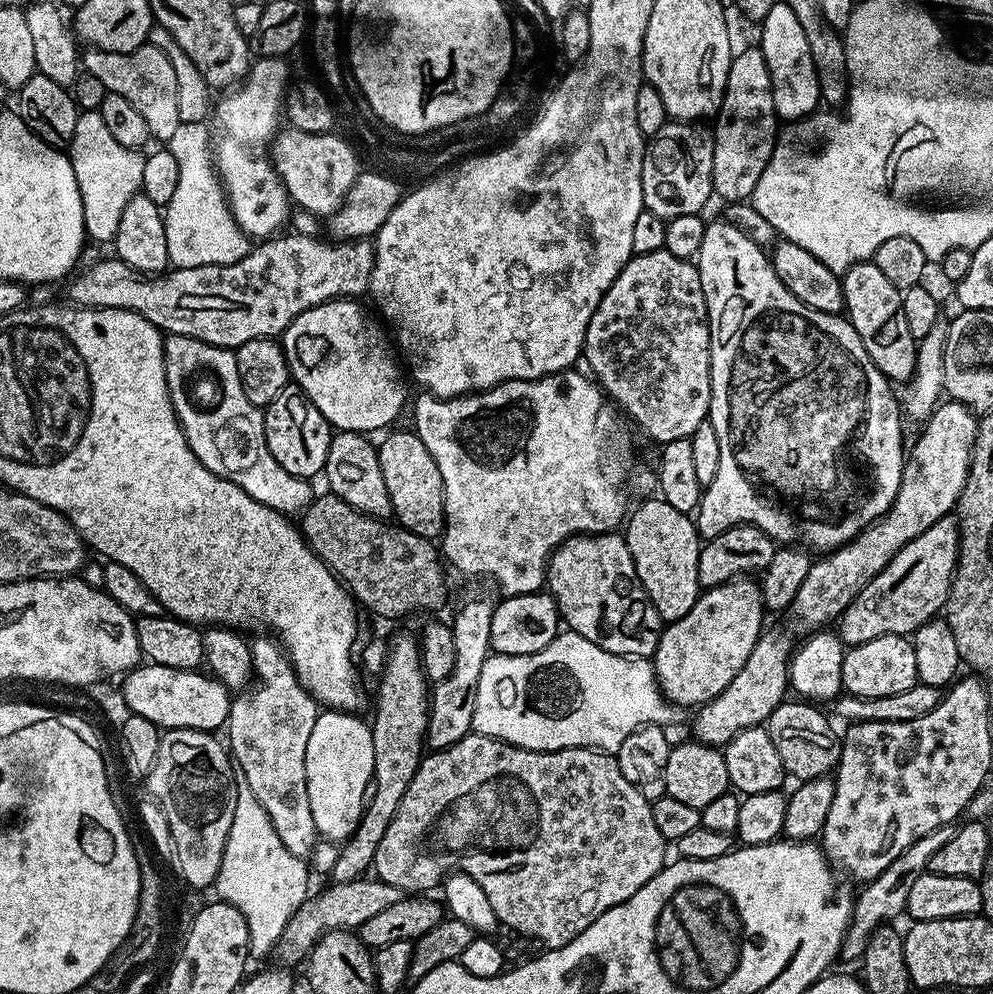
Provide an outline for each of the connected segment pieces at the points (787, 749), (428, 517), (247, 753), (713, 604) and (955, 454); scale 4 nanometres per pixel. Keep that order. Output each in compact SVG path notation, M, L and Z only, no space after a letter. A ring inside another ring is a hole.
M792 698L779 704L766 722L770 742L774 742L778 758L782 758L784 771L796 782L829 775L840 763L841 737L832 729L833 721L828 721L816 708L819 707L815 703Z
M416 431L391 432L384 441L379 441L376 453L378 466L382 466L382 482L386 482L386 494L390 494L392 516L407 532L435 541L444 534L444 487L438 462L434 462L430 450L426 450L426 442L418 438Z
M271 635L268 636L260 636L251 641L254 683L232 701L226 725L226 744L239 775L250 782L254 798L258 798L258 802L262 802L262 807L266 809L266 814L270 814L270 822L278 833L278 838L282 838L282 846L286 846L290 854L308 858L317 848L318 833L314 826L314 814L310 814L310 794L306 782L306 742L310 742L310 730L314 730L314 722L320 717L321 709L312 693L307 692L297 678L292 669L292 659L284 651L284 645Z
M755 579L727 580L716 588L701 591L694 606L690 606L690 614L671 621L660 634L654 663L656 679L659 680L665 697L680 706L685 706L684 704L703 706L718 694L722 694L722 690L726 690L726 686L734 682L734 674L738 674L738 670L746 666L750 650L754 650L760 633L765 631L764 616L766 617L764 599L760 593L760 585Z
M951 398L940 402L928 413L923 421L924 429L920 432L920 437L916 441L911 441L906 452L904 469L902 470L902 482L898 486L898 494L894 498L892 507L884 516L878 517L873 524L857 532L856 536L849 544L842 545L841 548L834 548L831 552L813 559L810 566L810 574L802 578L802 586L798 589L798 594L794 594L794 602L790 609L792 624L803 634L811 634L823 629L830 620L839 621L842 613L848 609L862 594L862 590L870 583L880 571L888 565L891 560L918 534L926 534L934 522L938 522L942 517L949 515L955 509L958 498L962 494L962 486L966 486L966 476L970 470L970 454L974 446L976 437L977 413L969 408L967 404L959 404Z

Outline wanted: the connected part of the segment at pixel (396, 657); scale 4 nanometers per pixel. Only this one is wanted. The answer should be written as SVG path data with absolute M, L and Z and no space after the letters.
M415 635L396 636L387 645L388 657L384 660L384 671L379 673L380 694L376 700L376 717L370 720L372 741L374 742L374 770L372 771L372 784L370 799L364 805L364 814L360 817L354 834L343 841L338 860L330 875L332 884L342 884L351 880L359 880L364 872L373 867L378 854L378 842L382 842L382 834L386 834L386 826L390 826L390 818L398 810L398 802L402 802L402 794L410 786L414 774L418 770L422 753L426 748L428 734L428 714L430 711L430 684L420 665L420 646Z

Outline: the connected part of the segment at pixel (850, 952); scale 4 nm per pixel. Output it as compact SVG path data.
M955 823L944 824L938 830L926 834L926 838L918 838L918 842L914 842L914 846L910 846L898 858L894 858L894 862L890 862L890 866L882 870L878 878L867 881L861 887L864 889L855 893L852 902L852 920L848 924L848 929L844 931L844 940L840 944L841 961L859 961L866 950L866 942L872 937L874 930L885 927L895 916L905 915L906 898L910 898L910 889L913 888L914 882L918 882L920 875L928 871L930 858L934 858L934 854L942 850L942 846L950 842L950 838L954 838L956 829Z

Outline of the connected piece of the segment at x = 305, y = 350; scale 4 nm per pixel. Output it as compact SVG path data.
M352 298L334 299L306 310L285 329L282 347L295 387L308 396L314 406L318 406L333 429L373 434L379 428L392 426L387 424L392 424L399 418L400 411L404 408L404 380L400 377L400 364L392 353L394 344L389 333L384 333L380 329L381 321L375 315L368 316L367 310L358 303L360 302Z

